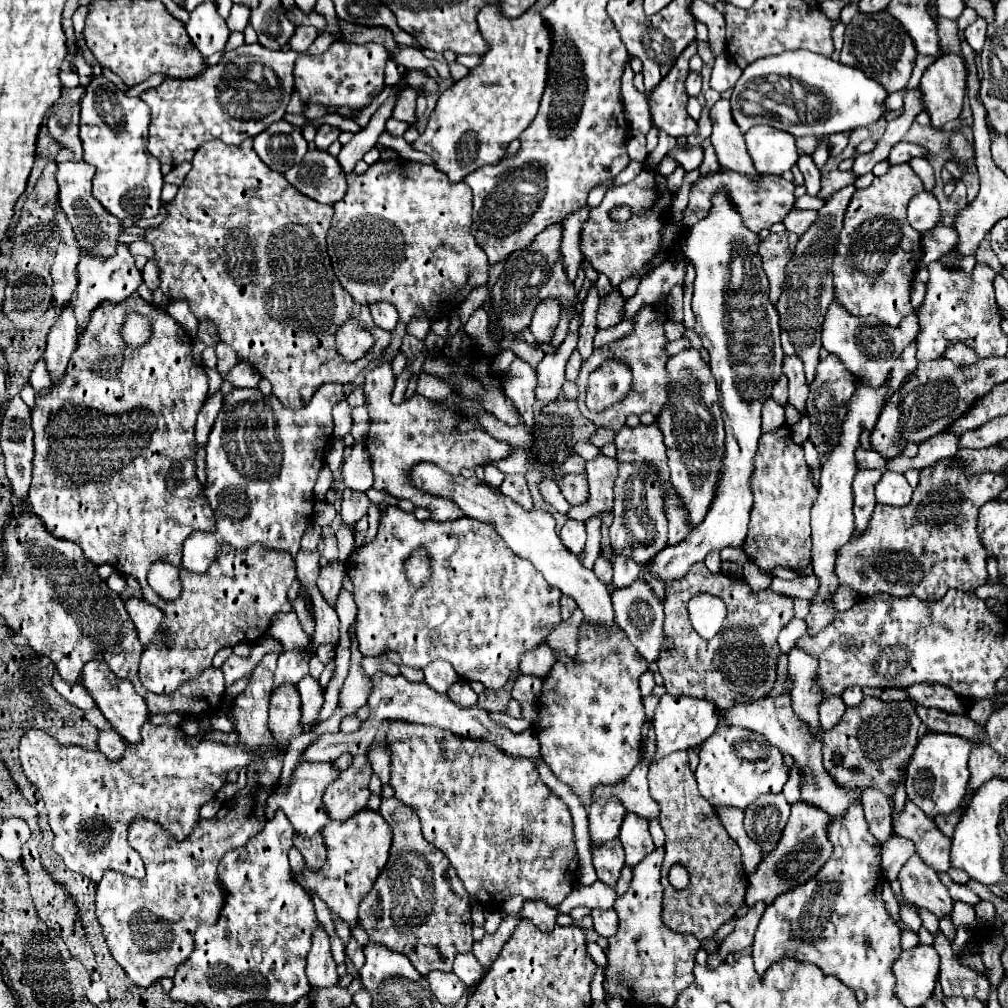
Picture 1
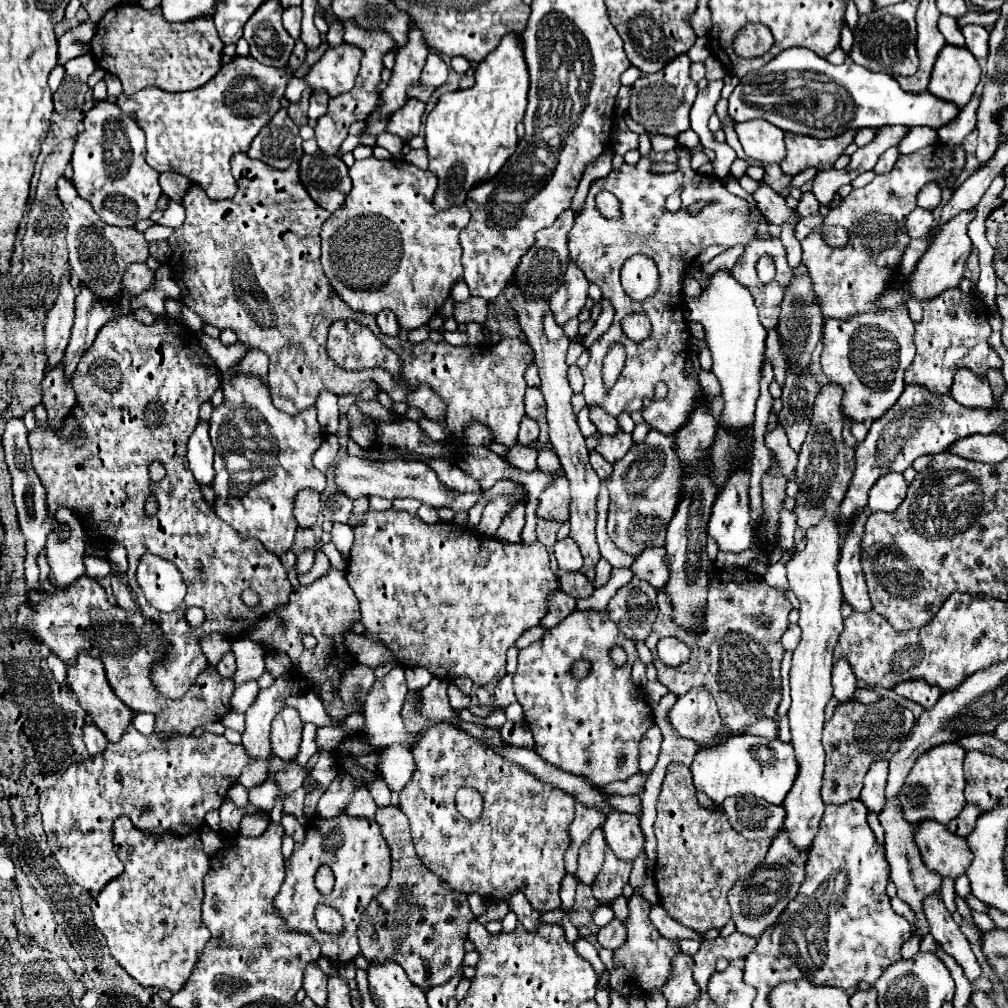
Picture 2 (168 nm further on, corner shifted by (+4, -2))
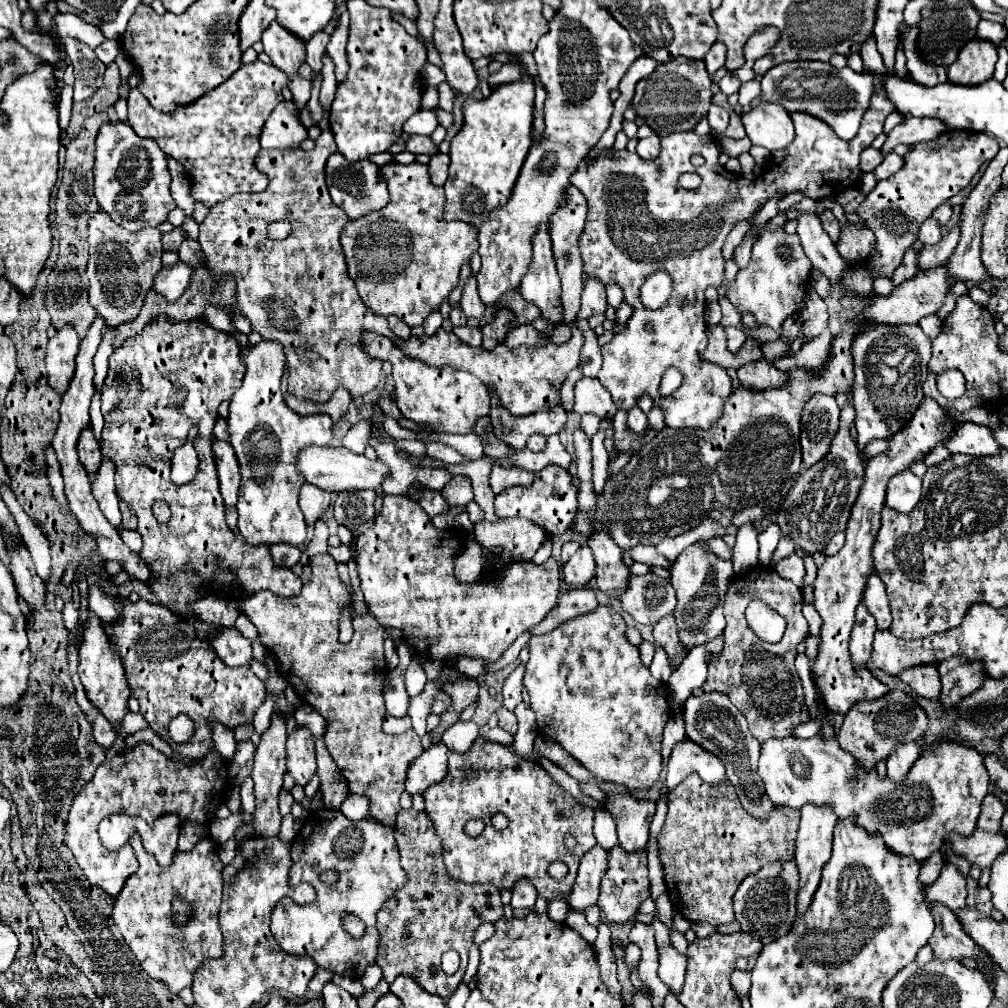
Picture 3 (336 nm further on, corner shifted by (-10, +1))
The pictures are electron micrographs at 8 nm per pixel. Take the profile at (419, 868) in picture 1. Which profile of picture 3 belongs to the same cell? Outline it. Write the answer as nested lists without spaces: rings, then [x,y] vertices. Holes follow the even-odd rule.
[[[414,808],[400,810],[398,824],[394,826],[394,836],[398,842],[402,868],[408,876],[408,882],[404,884],[404,888],[394,892],[376,914],[376,920],[378,920],[376,928],[380,932],[376,964],[382,968],[388,984],[392,984],[396,980],[396,976],[410,976],[410,978],[418,980],[418,986],[422,986],[426,992],[436,994],[440,998],[448,998],[458,988],[458,984],[462,982],[462,976],[466,972],[468,950],[472,946],[474,930],[484,922],[494,924],[504,916],[500,890],[494,888],[494,884],[462,884],[446,872],[446,866],[442,864],[442,840],[438,840],[438,836],[434,836],[434,826],[430,824],[430,818],[426,818],[426,812],[418,812]],[[446,950],[456,950],[462,958],[458,972],[452,976],[444,974],[444,970],[440,966],[440,958]]]

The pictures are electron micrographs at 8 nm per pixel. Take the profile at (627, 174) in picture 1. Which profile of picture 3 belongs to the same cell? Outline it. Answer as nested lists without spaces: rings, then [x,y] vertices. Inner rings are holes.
[[[652,134],[648,138],[642,138],[638,140],[638,146],[636,146],[636,154],[644,160],[654,160],[658,158],[658,152],[660,152],[660,136],[658,134]]]

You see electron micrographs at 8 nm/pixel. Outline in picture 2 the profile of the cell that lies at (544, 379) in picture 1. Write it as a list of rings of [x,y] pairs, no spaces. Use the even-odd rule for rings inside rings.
[[[540,387],[526,389],[526,415],[530,419],[538,419],[544,415],[544,395],[542,395]]]

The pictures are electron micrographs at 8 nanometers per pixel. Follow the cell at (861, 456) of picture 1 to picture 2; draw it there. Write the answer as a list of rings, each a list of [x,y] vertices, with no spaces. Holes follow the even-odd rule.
[[[828,383],[820,389],[820,395],[816,397],[812,409],[810,429],[804,447],[800,449],[800,457],[796,465],[796,483],[800,487],[800,495],[796,495],[796,503],[798,503],[796,513],[798,513],[798,527],[802,529],[808,529],[814,523],[818,523],[824,513],[832,515],[834,511],[838,511],[838,505],[844,499],[856,469],[854,449],[848,447],[842,439],[842,423],[844,423],[844,413],[840,411],[842,395],[844,391],[842,387],[836,387],[836,383]]]

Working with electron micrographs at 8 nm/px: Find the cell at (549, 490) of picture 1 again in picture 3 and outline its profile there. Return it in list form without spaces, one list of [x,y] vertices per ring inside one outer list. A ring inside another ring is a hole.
[[[422,488],[422,498],[420,498],[420,502],[418,502],[432,518],[436,516],[436,514],[442,514],[442,512],[448,512],[448,504],[446,504],[446,500],[442,498],[442,494],[440,492],[436,492],[436,490],[430,490],[430,488]]]

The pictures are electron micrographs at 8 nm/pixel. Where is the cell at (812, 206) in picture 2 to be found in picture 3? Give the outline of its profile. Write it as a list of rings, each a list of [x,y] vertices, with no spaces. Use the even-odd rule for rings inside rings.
[[[826,210],[826,212],[820,216],[820,220],[822,220],[822,228],[824,228],[824,232],[832,238],[832,242],[838,242],[840,226],[838,226],[838,220],[834,218],[834,214],[832,214],[830,210]]]

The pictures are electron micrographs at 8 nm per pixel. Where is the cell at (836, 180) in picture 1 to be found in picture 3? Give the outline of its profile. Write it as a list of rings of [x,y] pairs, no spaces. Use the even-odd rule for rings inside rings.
[[[908,116],[902,124],[898,124],[890,134],[882,148],[882,154],[888,154],[898,144],[916,144],[924,140],[934,140],[946,130],[946,124],[942,120],[918,120],[914,116]]]

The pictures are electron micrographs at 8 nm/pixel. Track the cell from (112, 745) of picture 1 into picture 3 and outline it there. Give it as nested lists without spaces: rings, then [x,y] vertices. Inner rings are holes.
[[[98,714],[94,718],[94,724],[92,724],[92,730],[94,730],[94,742],[100,744],[102,748],[110,748],[116,740],[116,732],[112,728],[112,724],[102,716]]]

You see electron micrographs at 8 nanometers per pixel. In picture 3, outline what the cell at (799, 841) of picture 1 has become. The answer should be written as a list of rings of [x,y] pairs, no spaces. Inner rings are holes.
[[[772,862],[760,872],[750,874],[742,880],[734,894],[734,916],[740,922],[740,932],[756,936],[762,944],[770,944],[790,932],[796,920],[796,890],[798,890],[798,868],[792,862]]]

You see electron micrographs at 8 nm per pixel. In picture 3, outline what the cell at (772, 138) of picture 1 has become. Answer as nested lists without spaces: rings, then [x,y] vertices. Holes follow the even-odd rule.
[[[758,104],[754,110],[742,114],[742,124],[752,144],[768,150],[786,148],[794,140],[792,120],[778,104]]]

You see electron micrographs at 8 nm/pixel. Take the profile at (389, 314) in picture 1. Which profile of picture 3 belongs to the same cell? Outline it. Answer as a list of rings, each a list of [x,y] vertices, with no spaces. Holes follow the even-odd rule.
[[[390,316],[390,318],[388,318],[388,328],[390,328],[396,336],[400,336],[402,340],[406,340],[406,338],[410,336],[410,326],[408,326],[406,322],[402,322],[398,316]]]

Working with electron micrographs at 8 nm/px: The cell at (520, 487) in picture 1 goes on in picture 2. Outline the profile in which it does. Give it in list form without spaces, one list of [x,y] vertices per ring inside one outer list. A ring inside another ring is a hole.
[[[518,503],[516,507],[512,507],[512,511],[508,511],[508,515],[504,517],[504,521],[500,523],[496,537],[504,543],[518,543],[520,541],[520,533],[524,527],[524,503]]]

